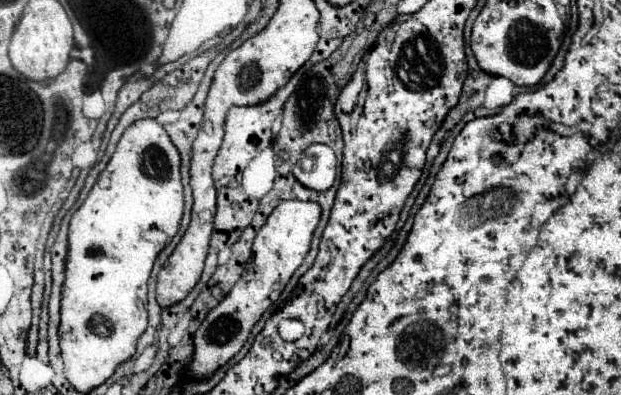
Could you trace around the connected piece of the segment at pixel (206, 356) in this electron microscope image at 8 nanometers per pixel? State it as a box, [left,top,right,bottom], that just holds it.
[187,200,321,378]

